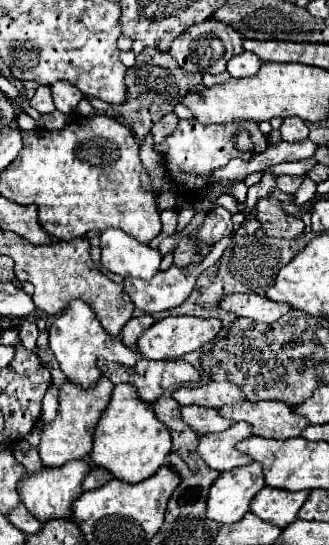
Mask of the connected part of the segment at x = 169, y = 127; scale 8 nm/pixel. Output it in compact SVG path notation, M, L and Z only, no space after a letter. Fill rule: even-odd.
M170 112L170 114L166 114L160 122L156 122L154 126L152 126L152 134L154 134L154 142L156 144L160 144L164 138L168 138L174 130L176 130L176 126L178 126L178 116L174 114L174 112Z

